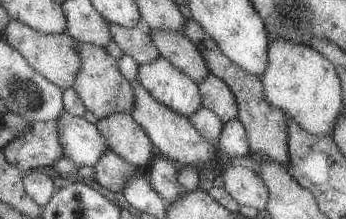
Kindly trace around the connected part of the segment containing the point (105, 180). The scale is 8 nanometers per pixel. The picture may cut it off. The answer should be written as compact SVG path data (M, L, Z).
M109 149L103 151L103 154L92 164L92 167L92 180L111 192L120 192L120 188L137 170Z

